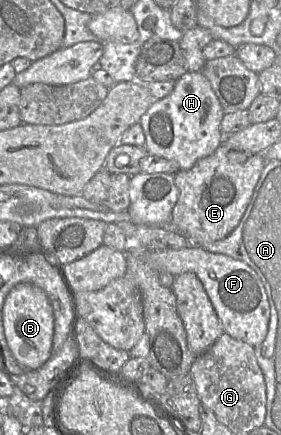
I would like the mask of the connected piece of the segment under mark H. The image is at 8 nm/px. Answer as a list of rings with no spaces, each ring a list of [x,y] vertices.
[[[188,71],[175,81],[174,89],[168,96],[155,101],[141,117],[140,124],[146,137],[145,148],[148,154],[175,161],[178,163],[180,170],[189,170],[197,161],[211,155],[223,144],[220,124],[224,114],[225,112],[209,80],[201,71]]]

